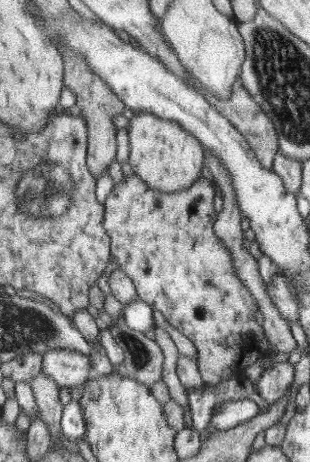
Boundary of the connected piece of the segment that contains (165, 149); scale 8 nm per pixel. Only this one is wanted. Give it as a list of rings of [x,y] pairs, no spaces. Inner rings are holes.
[[[142,112],[133,114],[130,119],[128,162],[133,174],[141,177],[150,188],[168,193],[186,190],[200,179],[204,170],[201,142],[178,122]]]

